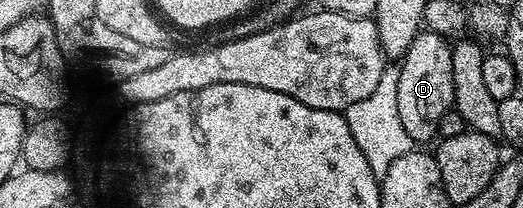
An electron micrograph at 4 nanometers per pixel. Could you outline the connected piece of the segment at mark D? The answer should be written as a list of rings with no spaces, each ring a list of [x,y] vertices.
[[[422,30],[411,42],[406,50],[403,59],[397,68],[399,74],[399,119],[403,122],[403,130],[414,142],[429,140],[436,132],[439,132],[439,125],[444,121],[445,116],[453,108],[455,98],[454,79],[452,78],[452,47],[446,37],[440,36],[438,32]]]

